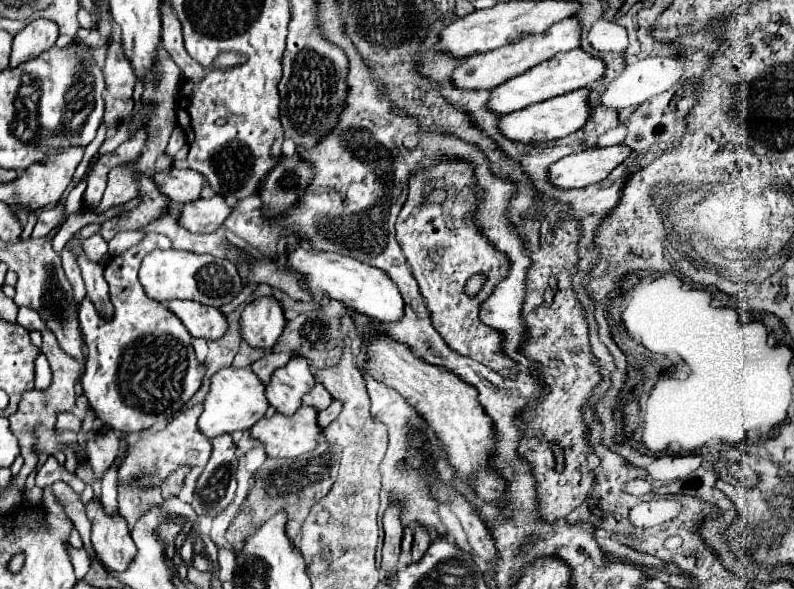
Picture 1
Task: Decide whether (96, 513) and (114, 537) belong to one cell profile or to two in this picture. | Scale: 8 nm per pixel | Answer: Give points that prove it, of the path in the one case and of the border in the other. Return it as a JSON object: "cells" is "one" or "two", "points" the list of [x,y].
{"cells":"one","points":[[109,523]]}

